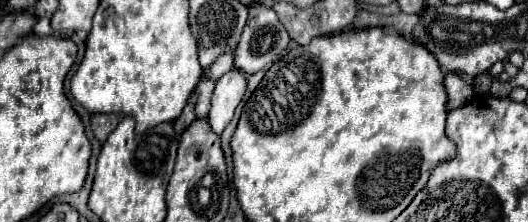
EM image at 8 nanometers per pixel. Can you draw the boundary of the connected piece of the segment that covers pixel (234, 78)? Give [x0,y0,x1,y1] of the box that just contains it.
[207,69,247,135]

